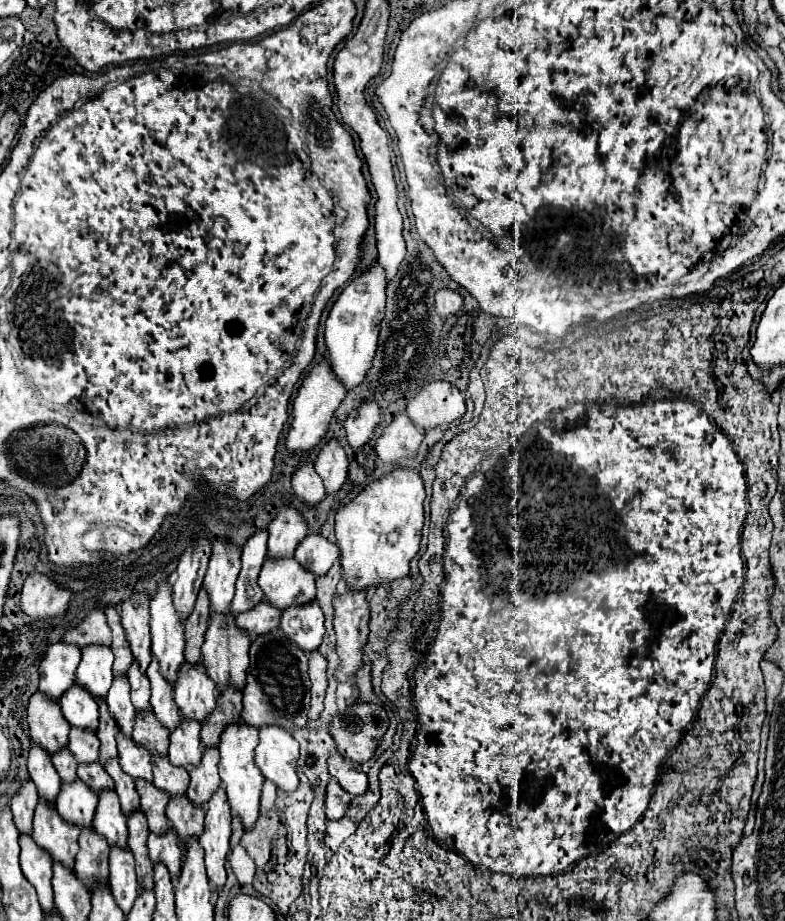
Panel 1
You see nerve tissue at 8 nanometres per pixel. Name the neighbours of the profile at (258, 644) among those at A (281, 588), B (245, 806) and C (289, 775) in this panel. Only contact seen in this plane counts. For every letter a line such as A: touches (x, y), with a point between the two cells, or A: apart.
A: apart
B: touches (249, 724)
C: touches (277, 726)

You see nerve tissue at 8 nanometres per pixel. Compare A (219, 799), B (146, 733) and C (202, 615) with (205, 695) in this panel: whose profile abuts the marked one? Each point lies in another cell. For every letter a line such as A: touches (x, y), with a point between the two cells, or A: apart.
A: apart
B: apart
C: touches (192, 664)

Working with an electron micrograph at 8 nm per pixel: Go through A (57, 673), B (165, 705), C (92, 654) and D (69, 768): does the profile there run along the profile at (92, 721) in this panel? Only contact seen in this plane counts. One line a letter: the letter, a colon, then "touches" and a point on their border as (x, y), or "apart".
A: touches (65, 693)
B: apart
C: touches (86, 692)
D: apart

